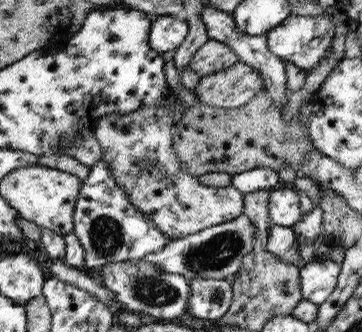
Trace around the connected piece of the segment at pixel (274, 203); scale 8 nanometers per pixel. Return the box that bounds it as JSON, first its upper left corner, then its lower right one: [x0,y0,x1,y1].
[269,185,300,228]

